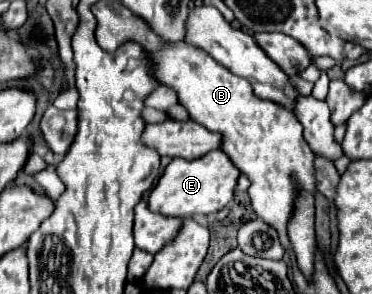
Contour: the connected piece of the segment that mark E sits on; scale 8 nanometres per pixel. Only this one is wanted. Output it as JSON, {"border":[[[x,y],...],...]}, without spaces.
{"border":[[[209,151],[201,159],[173,159],[163,175],[159,177],[157,185],[149,195],[149,209],[167,217],[185,217],[185,215],[209,215],[223,209],[231,199],[239,179],[239,169],[231,163],[231,159],[221,151]]]}

